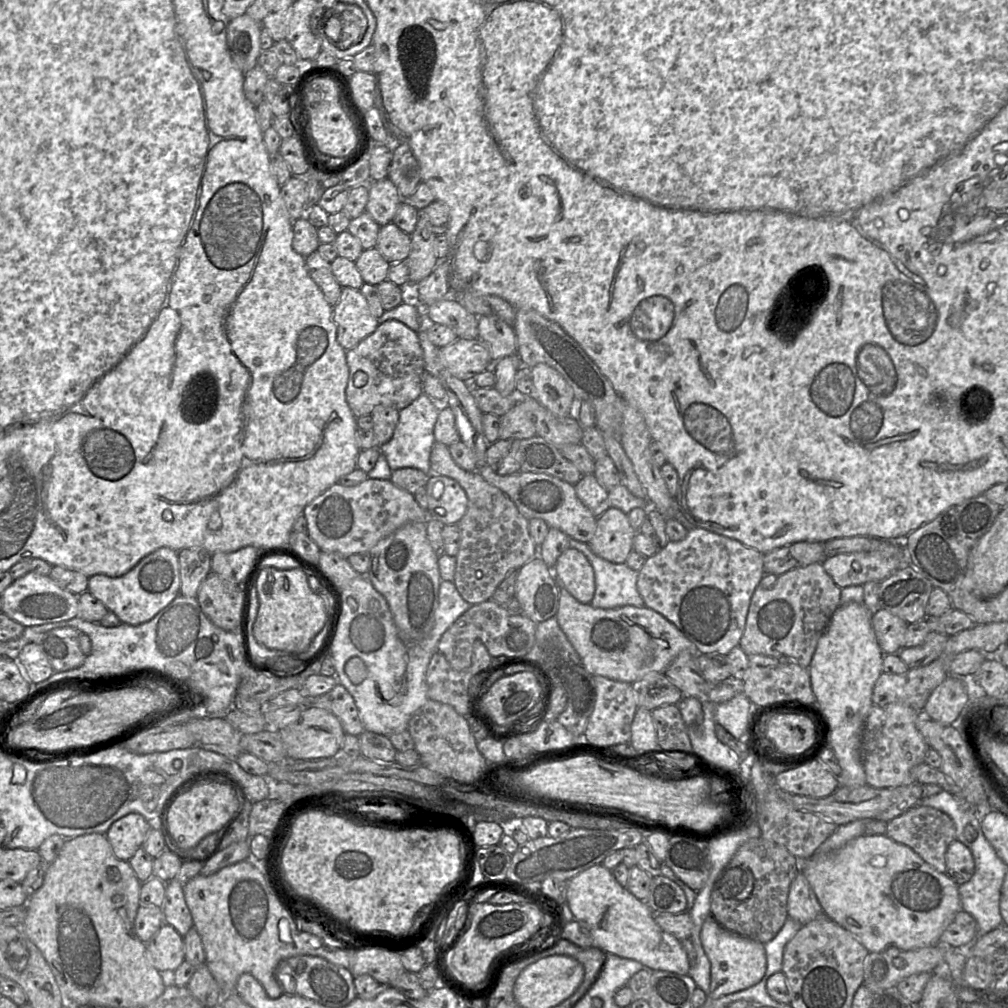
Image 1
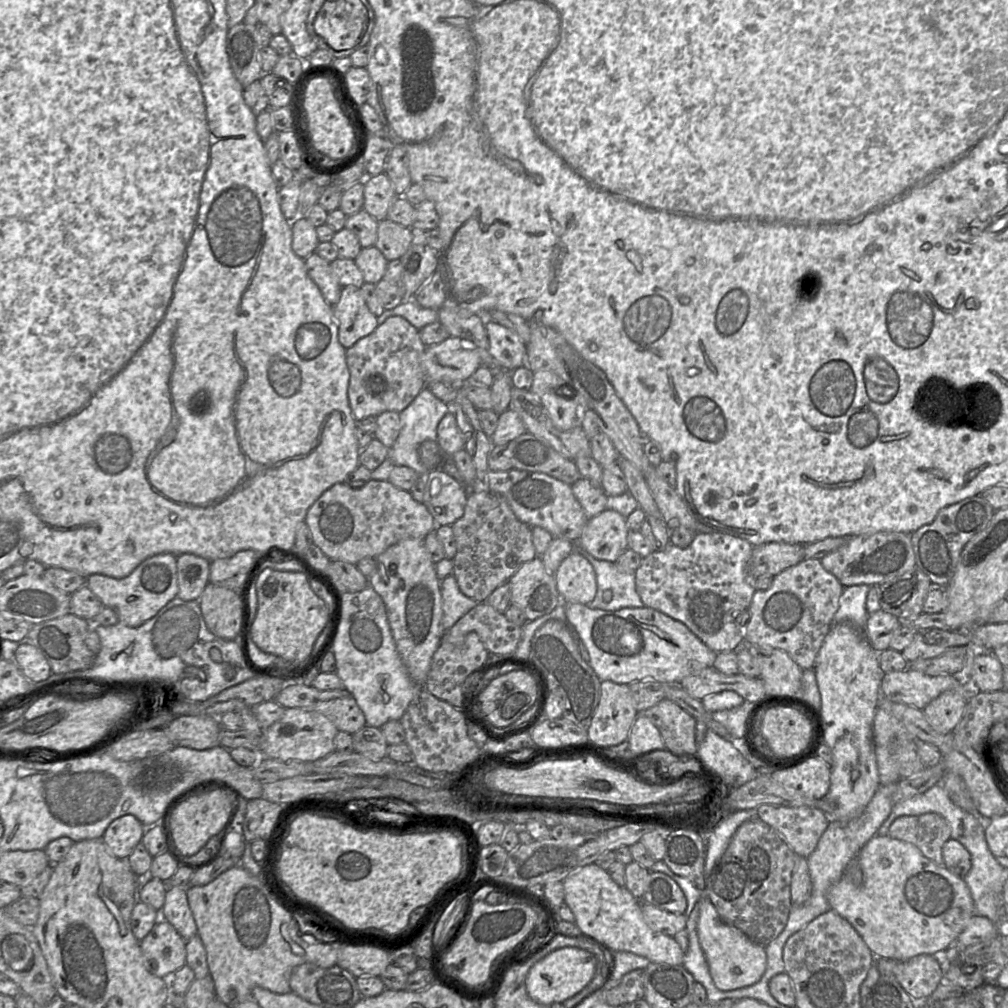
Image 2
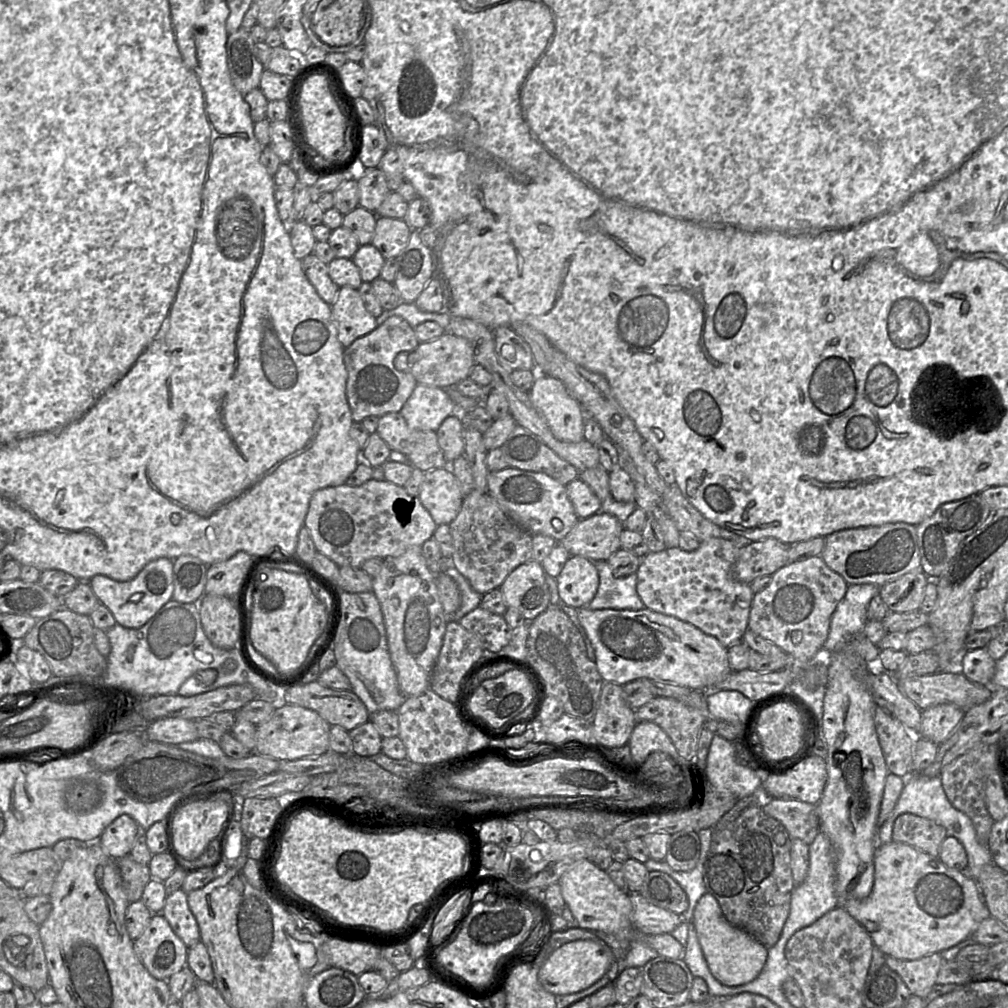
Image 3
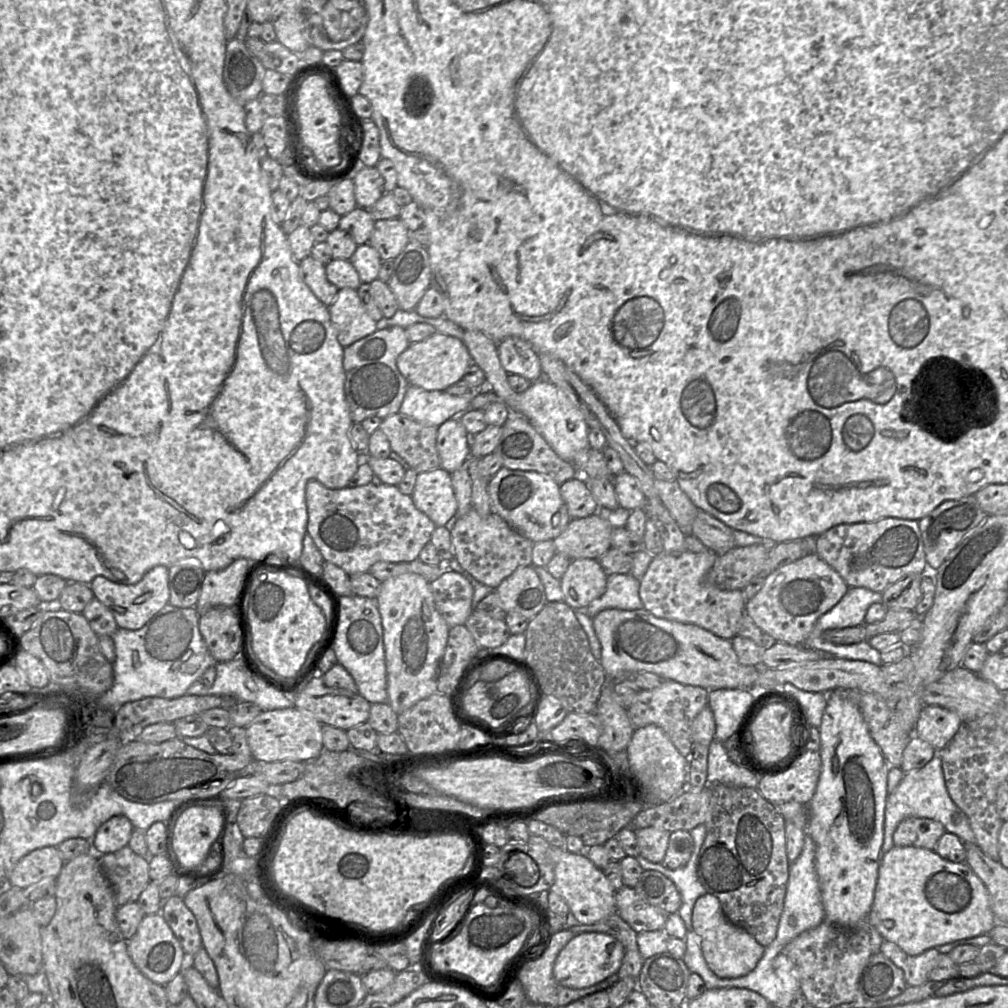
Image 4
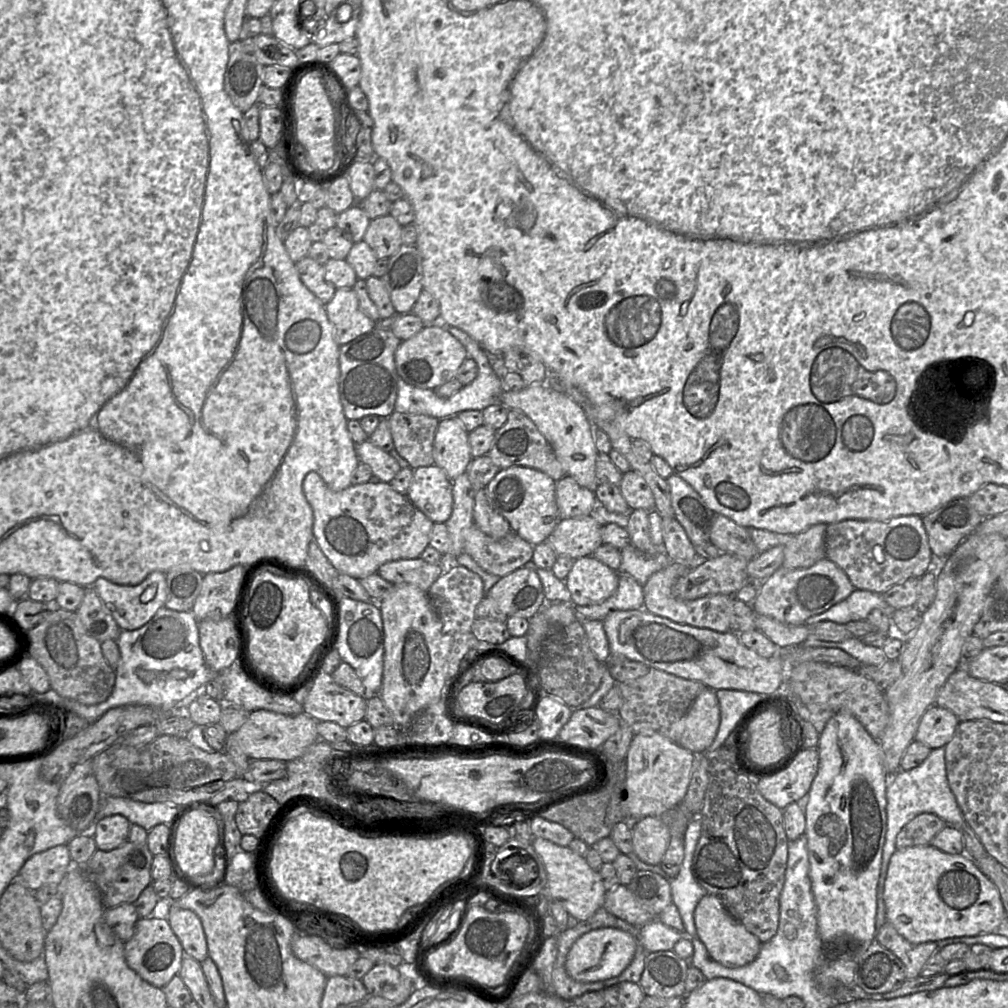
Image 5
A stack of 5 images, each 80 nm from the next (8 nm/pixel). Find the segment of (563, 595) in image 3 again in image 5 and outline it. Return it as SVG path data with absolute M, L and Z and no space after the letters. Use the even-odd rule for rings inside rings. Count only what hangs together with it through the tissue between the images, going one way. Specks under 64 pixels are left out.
M594 556L574 560L565 579L573 605L593 605L615 593L619 572L611 569Z

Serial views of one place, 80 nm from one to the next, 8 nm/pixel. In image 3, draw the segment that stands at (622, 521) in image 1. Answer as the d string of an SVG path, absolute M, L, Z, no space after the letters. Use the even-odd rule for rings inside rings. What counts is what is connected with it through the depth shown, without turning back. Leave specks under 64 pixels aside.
M599 511L588 518L579 519L573 529L558 543L571 555L586 557L592 561L607 561L617 550L621 549L620 534L624 524L616 516Z

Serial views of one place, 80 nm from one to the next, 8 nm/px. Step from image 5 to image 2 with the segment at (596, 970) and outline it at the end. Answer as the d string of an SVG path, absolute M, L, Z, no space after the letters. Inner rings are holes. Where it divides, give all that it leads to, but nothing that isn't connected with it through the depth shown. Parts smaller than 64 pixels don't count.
M576 947L557 949L536 962L529 970L525 987L528 996L536 1003L552 1005L563 1002L582 991L593 979L596 959L588 951Z

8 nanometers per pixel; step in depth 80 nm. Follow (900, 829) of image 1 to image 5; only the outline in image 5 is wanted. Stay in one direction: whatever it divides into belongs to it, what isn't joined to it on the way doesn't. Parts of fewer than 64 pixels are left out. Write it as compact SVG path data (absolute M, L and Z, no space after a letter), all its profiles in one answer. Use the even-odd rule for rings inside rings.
M923 813L906 824L896 837L896 849L930 845L931 840L946 826L934 814Z

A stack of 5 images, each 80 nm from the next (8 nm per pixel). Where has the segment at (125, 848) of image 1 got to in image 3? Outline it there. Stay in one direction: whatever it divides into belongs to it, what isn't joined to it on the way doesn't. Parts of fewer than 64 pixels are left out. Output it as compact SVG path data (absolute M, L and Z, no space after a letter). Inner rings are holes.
M123 814L110 823L101 836L99 843L113 859L129 855L136 837L145 833L138 823L129 815Z

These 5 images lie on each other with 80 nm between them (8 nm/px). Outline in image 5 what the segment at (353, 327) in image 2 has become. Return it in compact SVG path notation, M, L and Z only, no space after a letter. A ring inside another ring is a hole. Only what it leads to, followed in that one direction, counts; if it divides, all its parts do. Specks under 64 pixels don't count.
M353 288L336 289L325 309L334 326L334 340L338 346L347 344L376 327L376 321L361 310Z

